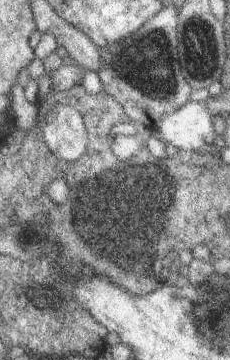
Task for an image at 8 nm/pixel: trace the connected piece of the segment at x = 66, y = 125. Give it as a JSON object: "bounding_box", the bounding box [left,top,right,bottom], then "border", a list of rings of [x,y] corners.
{"bounding_box":[41,103,87,162],"border":[[[53,103],[43,119],[41,137],[49,151],[66,162],[75,162],[87,149],[82,115],[69,104]]]}

